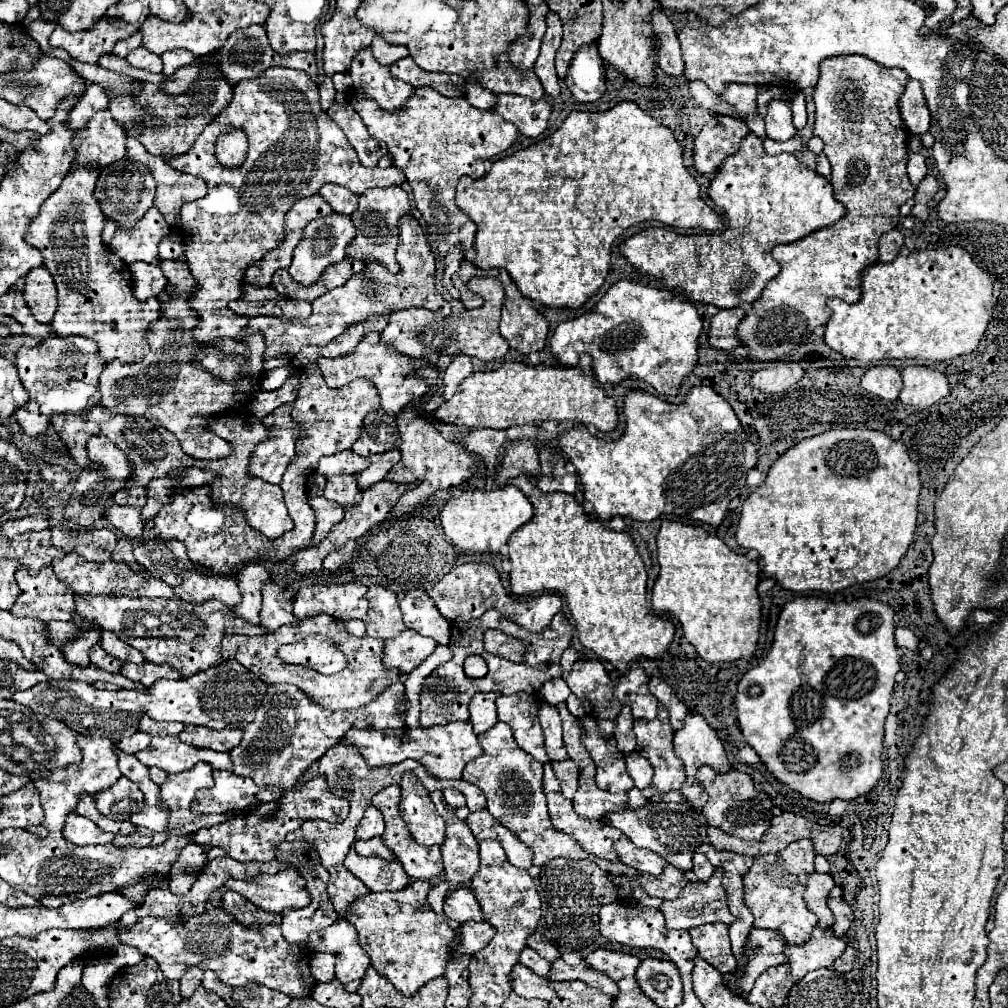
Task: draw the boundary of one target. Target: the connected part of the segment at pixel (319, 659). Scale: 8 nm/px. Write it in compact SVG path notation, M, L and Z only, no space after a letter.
M306 636L300 642L280 646L278 654L288 664L304 664L322 674L336 674L348 664L332 640L320 636Z

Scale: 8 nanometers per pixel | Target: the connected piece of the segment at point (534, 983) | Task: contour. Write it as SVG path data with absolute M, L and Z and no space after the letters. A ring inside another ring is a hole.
M516 964L512 970L512 988L522 998L540 998L540 1000L552 1000L556 994L548 984L548 978L540 978L532 970L528 970L522 964Z

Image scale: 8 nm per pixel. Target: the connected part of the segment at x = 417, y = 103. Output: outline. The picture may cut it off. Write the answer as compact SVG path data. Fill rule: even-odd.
M428 86L418 88L400 114L384 114L372 100L362 98L354 90L348 92L348 98L358 108L370 136L386 142L392 164L404 170L416 208L426 222L430 248L444 256L448 250L462 246L466 258L474 246L476 226L454 202L456 184L462 176L480 178L486 172L488 160L514 144L518 136L516 126L500 118L494 110L478 110L466 98L448 98Z

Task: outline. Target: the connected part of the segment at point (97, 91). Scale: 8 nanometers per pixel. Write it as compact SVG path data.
M90 84L90 92L86 92L84 98L80 98L80 102L70 110L68 126L72 126L72 130L80 130L96 112L102 112L104 108L108 108L108 94L98 84Z

